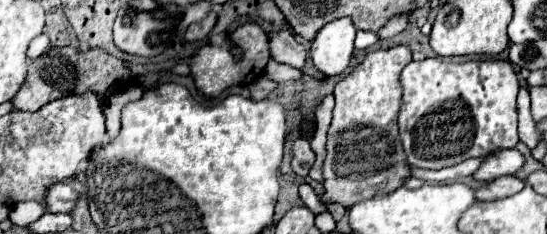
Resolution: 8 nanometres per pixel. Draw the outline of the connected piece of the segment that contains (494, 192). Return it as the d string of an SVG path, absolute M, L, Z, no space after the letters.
M498 177L490 183L486 183L486 187L478 189L478 201L496 201L496 199L510 197L510 195L522 191L524 185L526 183L518 177Z

